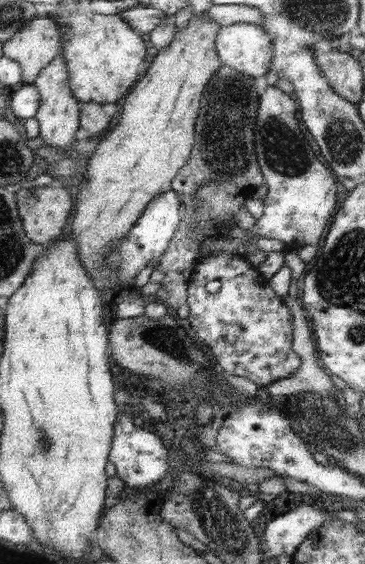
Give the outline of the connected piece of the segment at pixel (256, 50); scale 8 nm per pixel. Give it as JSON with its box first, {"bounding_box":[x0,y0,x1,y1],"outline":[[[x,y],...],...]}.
{"bounding_box":[217,24,275,78],"outline":[[[236,24],[224,26],[217,36],[217,50],[223,64],[258,78],[271,72],[275,49],[264,26]]]}

